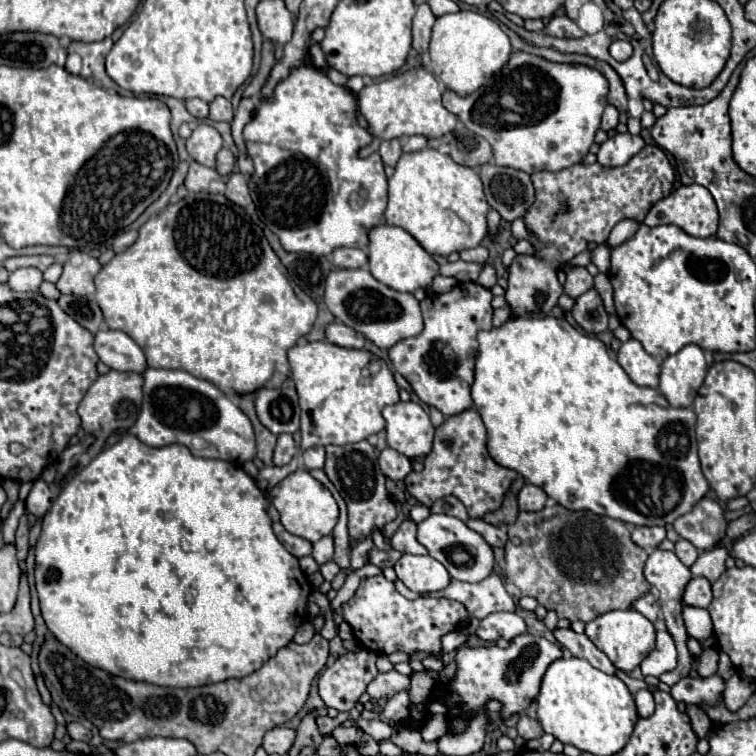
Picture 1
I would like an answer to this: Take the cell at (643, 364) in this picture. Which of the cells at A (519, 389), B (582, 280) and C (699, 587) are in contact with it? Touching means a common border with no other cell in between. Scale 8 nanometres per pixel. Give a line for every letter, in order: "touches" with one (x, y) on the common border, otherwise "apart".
A: touches (629, 377)
B: apart
C: apart

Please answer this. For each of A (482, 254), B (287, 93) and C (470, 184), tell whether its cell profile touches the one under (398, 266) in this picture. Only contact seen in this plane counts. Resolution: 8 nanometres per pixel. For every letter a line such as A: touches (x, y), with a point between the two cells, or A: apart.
A: apart
B: touches (367, 233)
C: touches (410, 235)

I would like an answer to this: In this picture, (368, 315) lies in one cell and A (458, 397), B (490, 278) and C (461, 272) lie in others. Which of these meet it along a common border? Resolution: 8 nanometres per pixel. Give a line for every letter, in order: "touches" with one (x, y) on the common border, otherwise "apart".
A: touches (413, 335)
B: apart
C: apart

